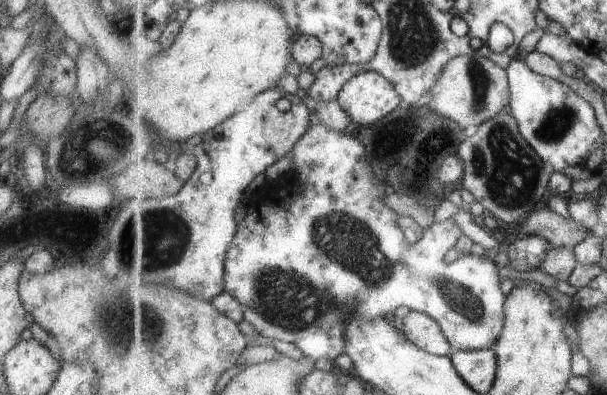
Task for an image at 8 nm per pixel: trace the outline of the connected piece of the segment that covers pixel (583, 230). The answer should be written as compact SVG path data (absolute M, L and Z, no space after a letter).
M550 207L534 211L522 222L525 234L544 236L554 247L576 248L591 232L573 217L565 218Z

